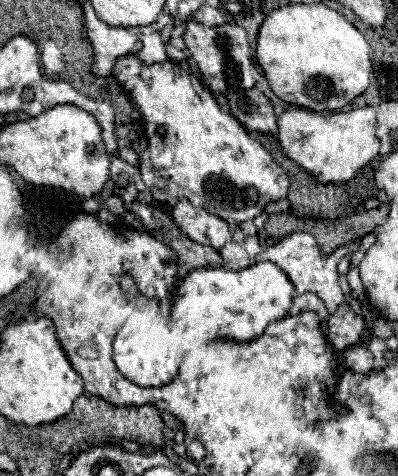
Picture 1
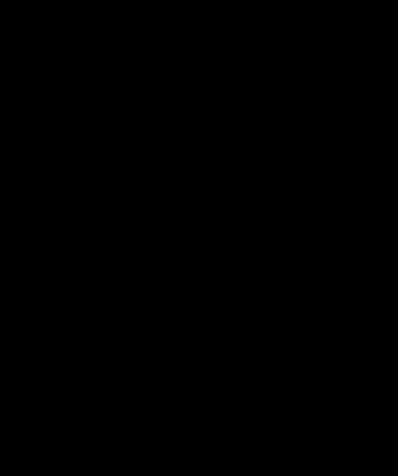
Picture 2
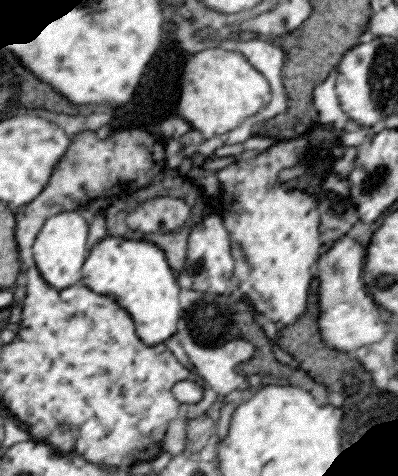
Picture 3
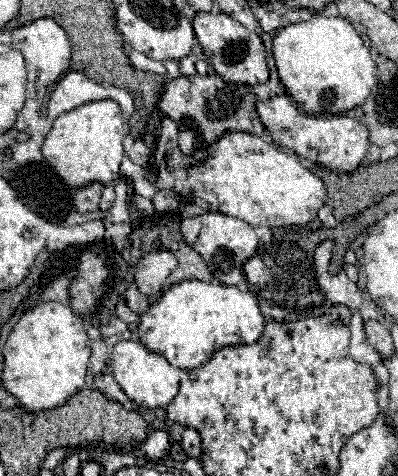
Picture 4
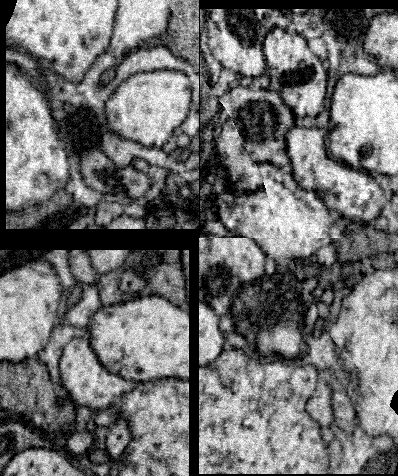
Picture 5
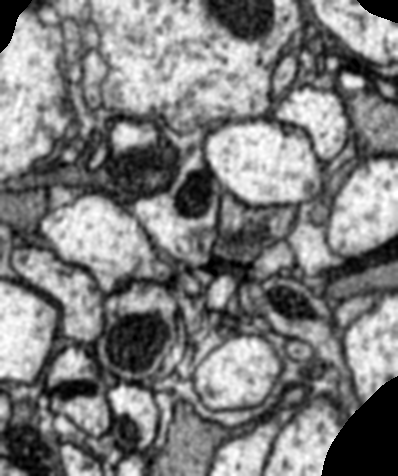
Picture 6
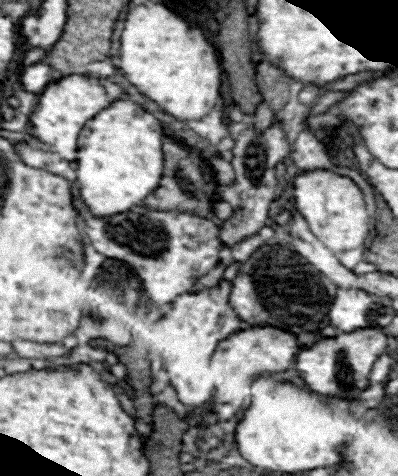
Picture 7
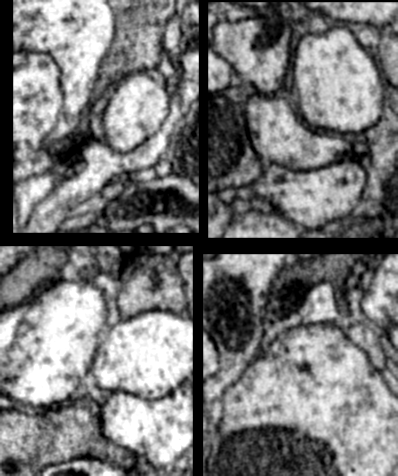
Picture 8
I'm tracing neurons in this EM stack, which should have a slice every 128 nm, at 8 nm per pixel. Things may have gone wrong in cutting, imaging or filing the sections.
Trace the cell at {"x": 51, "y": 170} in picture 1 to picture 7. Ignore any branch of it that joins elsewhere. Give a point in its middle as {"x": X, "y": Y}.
{"x": 332, "y": 205}

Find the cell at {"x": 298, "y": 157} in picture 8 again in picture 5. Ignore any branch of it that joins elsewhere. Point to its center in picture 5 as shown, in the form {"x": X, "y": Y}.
{"x": 350, "y": 193}

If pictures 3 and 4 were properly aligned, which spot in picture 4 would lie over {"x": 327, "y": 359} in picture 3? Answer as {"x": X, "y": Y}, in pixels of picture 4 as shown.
{"x": 366, "y": 184}

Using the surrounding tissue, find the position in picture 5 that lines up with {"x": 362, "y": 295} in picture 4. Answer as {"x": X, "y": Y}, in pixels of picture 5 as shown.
{"x": 336, "y": 358}

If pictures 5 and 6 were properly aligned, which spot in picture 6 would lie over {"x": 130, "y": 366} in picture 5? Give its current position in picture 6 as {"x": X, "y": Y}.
{"x": 273, "y": 138}

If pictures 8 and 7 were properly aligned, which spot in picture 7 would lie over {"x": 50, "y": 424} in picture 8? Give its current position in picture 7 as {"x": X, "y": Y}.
{"x": 100, "y": 26}

